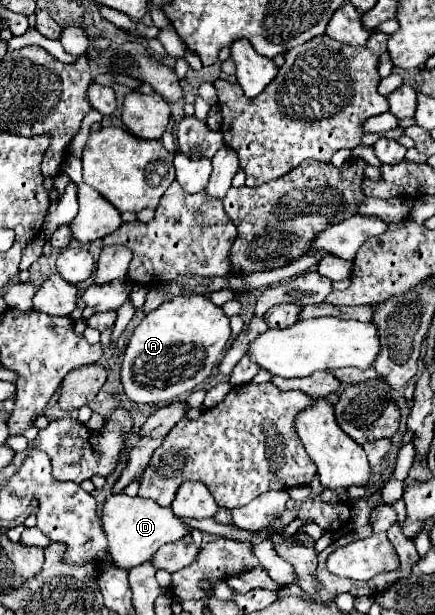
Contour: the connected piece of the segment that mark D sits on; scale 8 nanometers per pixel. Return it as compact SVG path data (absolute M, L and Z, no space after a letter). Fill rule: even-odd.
M125 492L113 494L107 498L103 512L101 512L101 524L109 540L109 554L113 562L119 568L133 568L139 566L155 556L155 552L167 544L167 542L177 542L185 536L191 536L191 526L185 524L171 506L159 506L155 500L147 500L141 496L127 496Z

